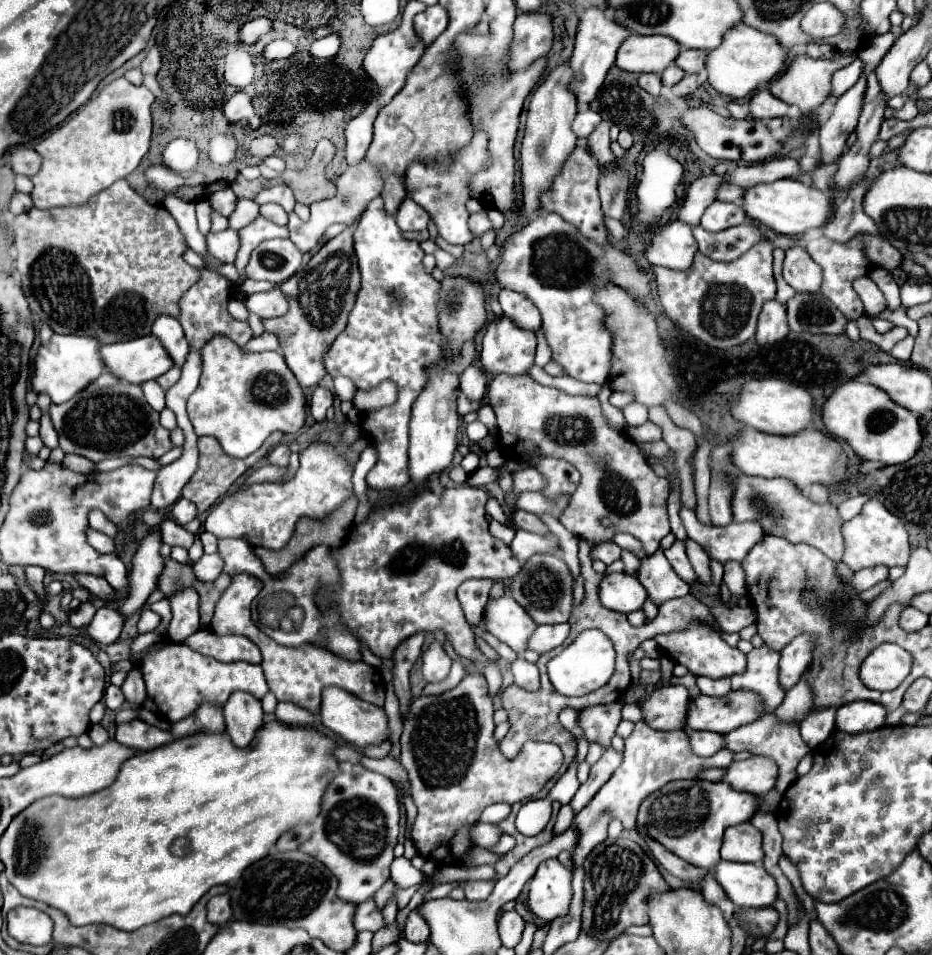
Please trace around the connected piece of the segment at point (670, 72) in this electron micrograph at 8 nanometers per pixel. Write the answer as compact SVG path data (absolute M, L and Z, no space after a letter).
M671 64L671 66L661 74L661 80L663 80L665 86L675 86L683 76L685 76L685 72L683 72L681 68L677 68L675 64Z

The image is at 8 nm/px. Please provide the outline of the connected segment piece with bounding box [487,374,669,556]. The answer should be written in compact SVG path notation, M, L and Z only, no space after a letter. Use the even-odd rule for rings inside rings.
M523 374L521 378L493 378L487 386L487 402L491 404L497 416L499 450L507 460L517 460L523 458L525 454L551 456L567 460L581 472L581 482L577 490L571 494L567 508L559 514L559 522L571 534L601 544L609 542L615 532L629 532L643 544L647 556L659 548L659 540L669 534L669 518L665 508L665 498L669 490L667 478L657 476L653 472L653 468L639 454L639 448L625 434L607 426L597 398L571 396L563 390L541 386L529 374ZM605 518L611 522L609 526L603 524Z

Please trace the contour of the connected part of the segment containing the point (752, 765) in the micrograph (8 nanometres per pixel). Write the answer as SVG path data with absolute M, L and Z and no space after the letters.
M751 756L747 760L733 762L721 782L727 782L739 792L761 794L769 792L777 780L777 764L765 756Z

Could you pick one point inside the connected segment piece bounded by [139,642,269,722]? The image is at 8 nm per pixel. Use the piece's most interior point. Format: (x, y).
(178, 680)

